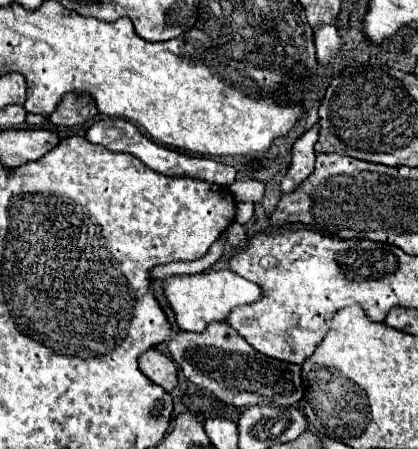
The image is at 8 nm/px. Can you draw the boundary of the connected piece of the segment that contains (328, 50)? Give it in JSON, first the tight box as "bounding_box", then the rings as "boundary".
{"bounding_box":[315,25,339,65],"boundary":[[[319,25],[315,31],[315,47],[317,47],[317,57],[323,65],[329,65],[337,51],[339,51],[339,33],[333,25]]]}

